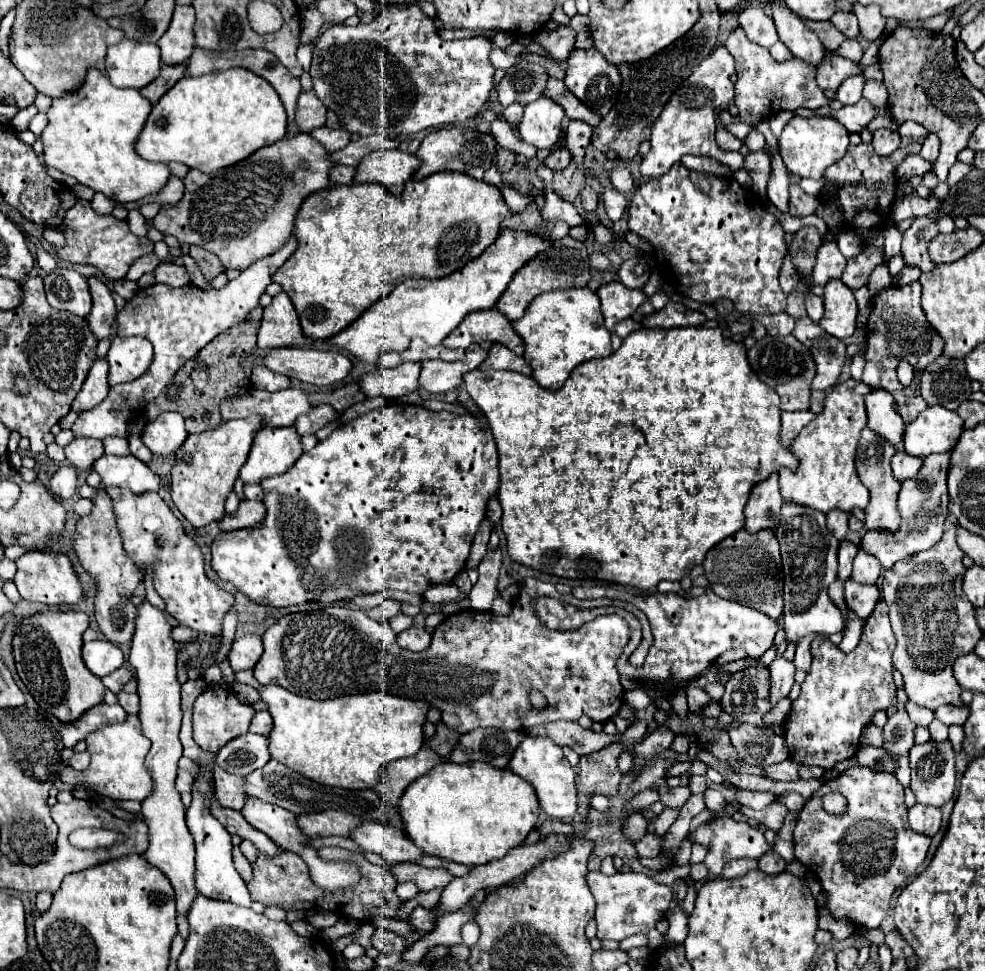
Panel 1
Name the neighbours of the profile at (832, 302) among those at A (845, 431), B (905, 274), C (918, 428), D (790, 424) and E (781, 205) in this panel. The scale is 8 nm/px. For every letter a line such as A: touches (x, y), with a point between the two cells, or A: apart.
A: apart
B: apart
C: apart
D: apart
E: apart

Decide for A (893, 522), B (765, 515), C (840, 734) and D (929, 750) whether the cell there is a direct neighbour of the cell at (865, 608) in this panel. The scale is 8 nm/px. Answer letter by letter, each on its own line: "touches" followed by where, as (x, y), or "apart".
A: apart
B: apart
C: touches (873, 609)
D: apart

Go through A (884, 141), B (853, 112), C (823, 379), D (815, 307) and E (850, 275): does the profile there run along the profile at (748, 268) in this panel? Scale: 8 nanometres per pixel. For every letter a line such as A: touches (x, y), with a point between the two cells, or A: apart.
A: apart
B: apart
C: touches (786, 304)
D: apart
E: apart

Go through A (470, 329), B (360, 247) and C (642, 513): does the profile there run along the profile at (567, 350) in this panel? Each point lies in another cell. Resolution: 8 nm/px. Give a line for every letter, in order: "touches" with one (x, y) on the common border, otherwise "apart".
A: touches (520, 336)
B: apart
C: touches (569, 374)

